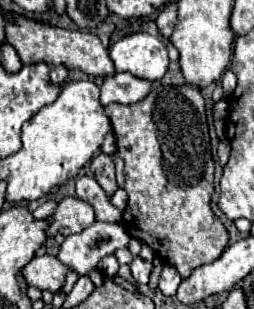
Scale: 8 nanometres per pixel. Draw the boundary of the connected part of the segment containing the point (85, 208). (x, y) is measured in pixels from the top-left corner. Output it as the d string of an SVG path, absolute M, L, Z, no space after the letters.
M67 196L59 202L57 212L53 214L53 222L49 226L49 236L55 236L55 234L71 236L71 234L85 230L93 222L95 222L93 206L81 198Z

